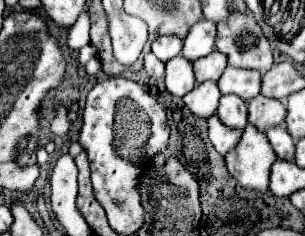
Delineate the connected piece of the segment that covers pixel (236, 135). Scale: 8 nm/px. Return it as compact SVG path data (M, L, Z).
M211 115L207 119L207 125L209 125L209 141L221 155L225 155L229 149L233 149L237 145L237 141L241 139L241 131L227 129L227 125L223 125L217 115Z

